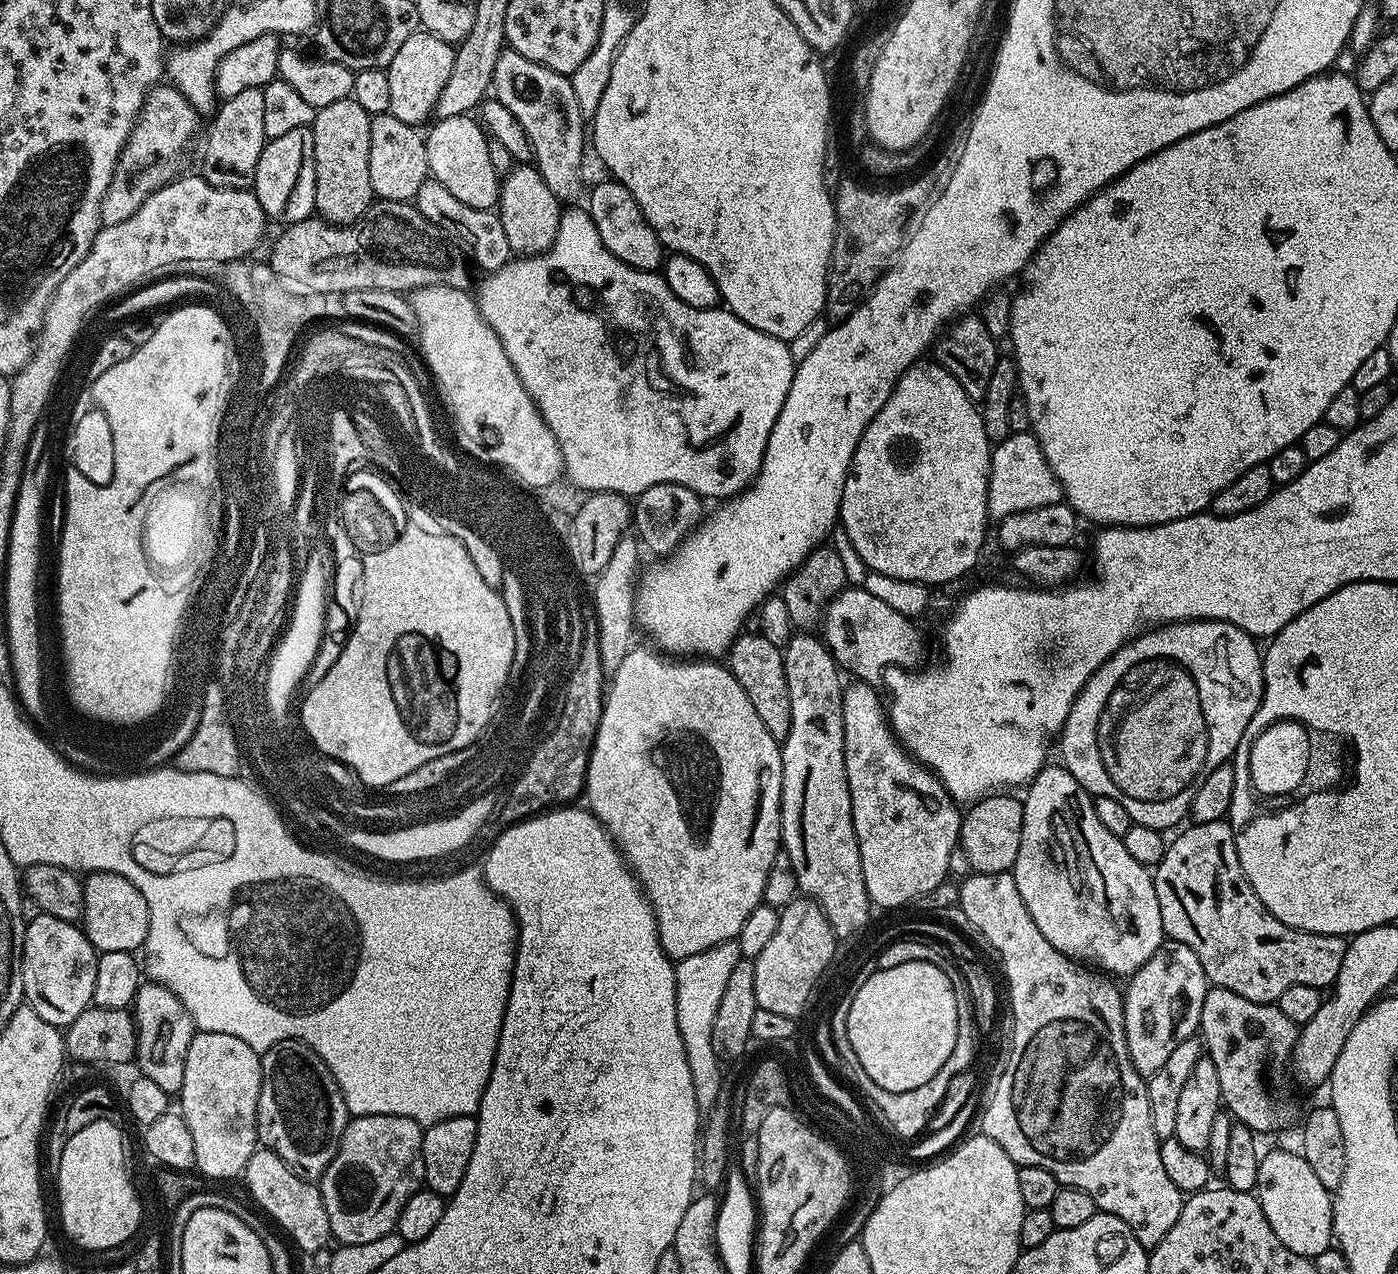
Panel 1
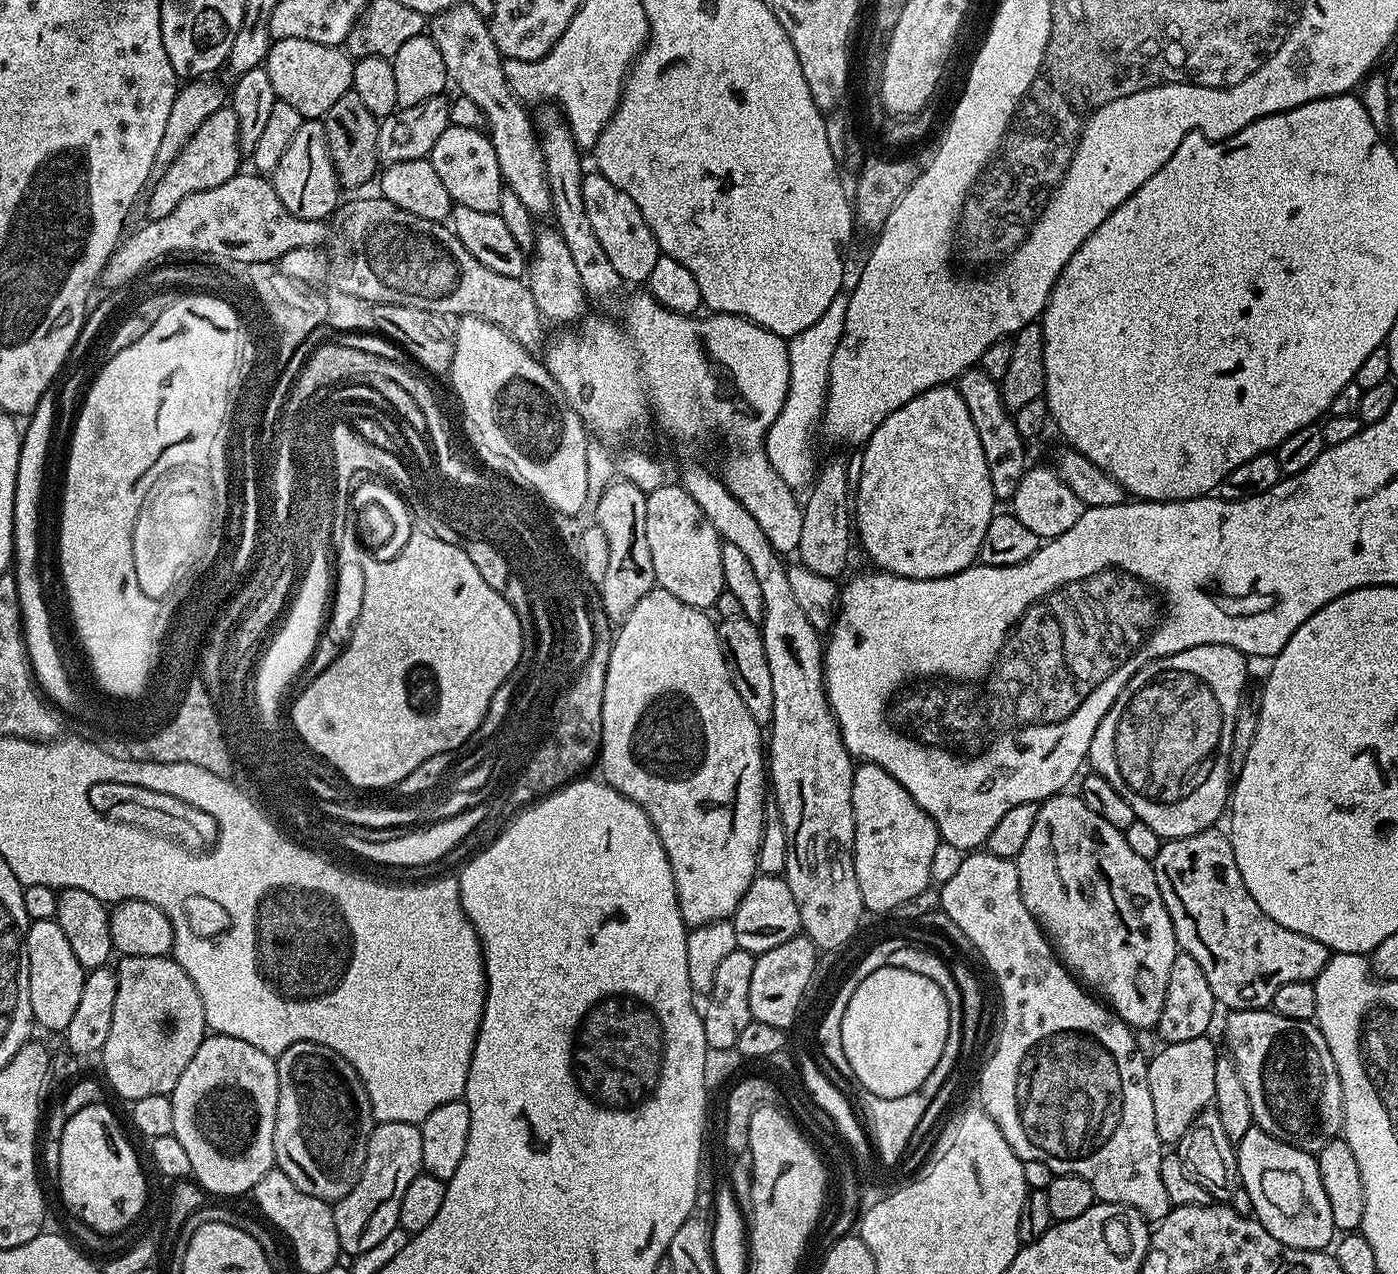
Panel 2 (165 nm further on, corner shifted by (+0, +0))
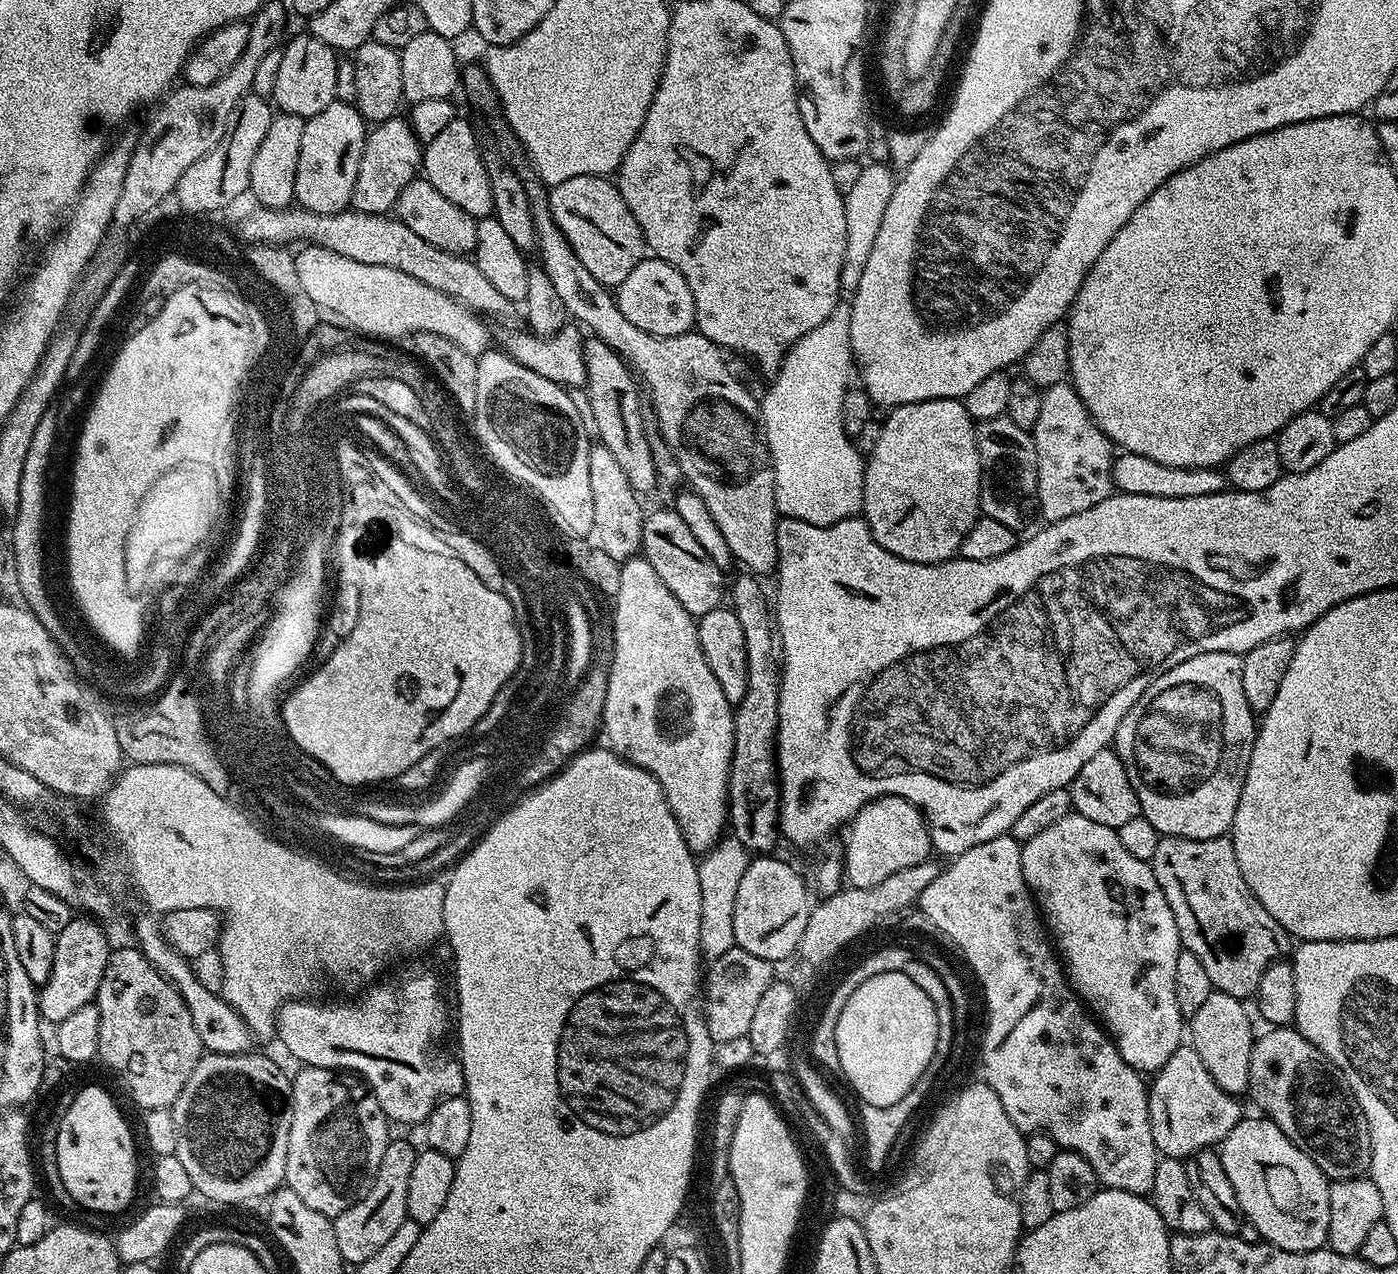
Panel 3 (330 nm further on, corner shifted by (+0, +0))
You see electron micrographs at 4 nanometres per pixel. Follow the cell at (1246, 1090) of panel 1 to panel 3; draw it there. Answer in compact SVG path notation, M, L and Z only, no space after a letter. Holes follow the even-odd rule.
M1272 1026L1265 1036L1257 1035L1250 1054L1250 1082L1248 1092L1267 1119L1275 1122L1278 1130L1291 1140L1298 1150L1306 1153L1323 1170L1329 1181L1355 1180L1363 1177L1372 1166L1372 1147L1368 1137L1368 1123L1362 1110L1352 1099L1352 1092L1344 1082L1340 1069L1292 1026Z

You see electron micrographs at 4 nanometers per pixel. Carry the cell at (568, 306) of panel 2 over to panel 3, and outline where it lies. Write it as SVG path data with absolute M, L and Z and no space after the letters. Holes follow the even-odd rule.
M595 338L584 341L584 379L588 392L588 408L592 411L592 420L596 423L599 443L614 454L618 466L626 474L626 482L638 494L652 492L658 485L654 458L650 454L650 442L646 438L642 410L642 388L631 368L625 364L606 342Z

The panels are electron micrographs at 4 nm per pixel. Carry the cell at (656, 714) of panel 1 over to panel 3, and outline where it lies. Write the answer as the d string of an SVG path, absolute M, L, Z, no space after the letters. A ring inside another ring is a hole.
M633 558L621 563L620 566L620 585L618 594L614 598L616 610L614 609L614 627L616 629L616 653L612 659L612 668L608 671L608 689L606 690L606 706L604 707L604 719L602 721L603 735L608 735L607 747L615 752L624 760L629 760L634 766L649 772L654 779L662 786L666 794L666 802L678 822L678 826L684 840L688 843L688 848L694 854L703 854L709 848L716 845L716 841L721 839L723 830L726 828L728 818L728 771L732 765L732 746L733 746L733 726L732 718L734 715L733 705L729 704L726 694L722 694L722 688L718 686L718 680L714 674L710 674L710 666L706 666L706 658L702 654L702 648L698 642L696 633L697 621L684 609L682 602L666 590L666 582L658 578L654 566L643 558Z

